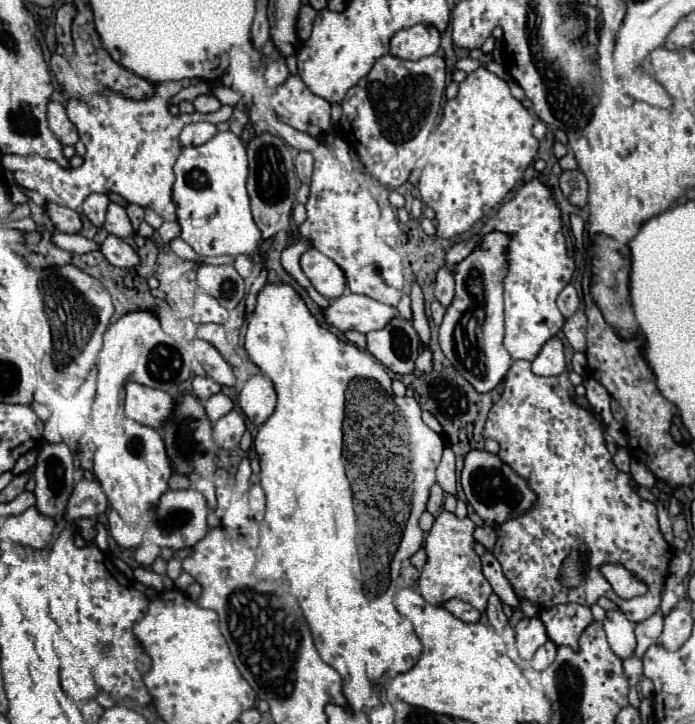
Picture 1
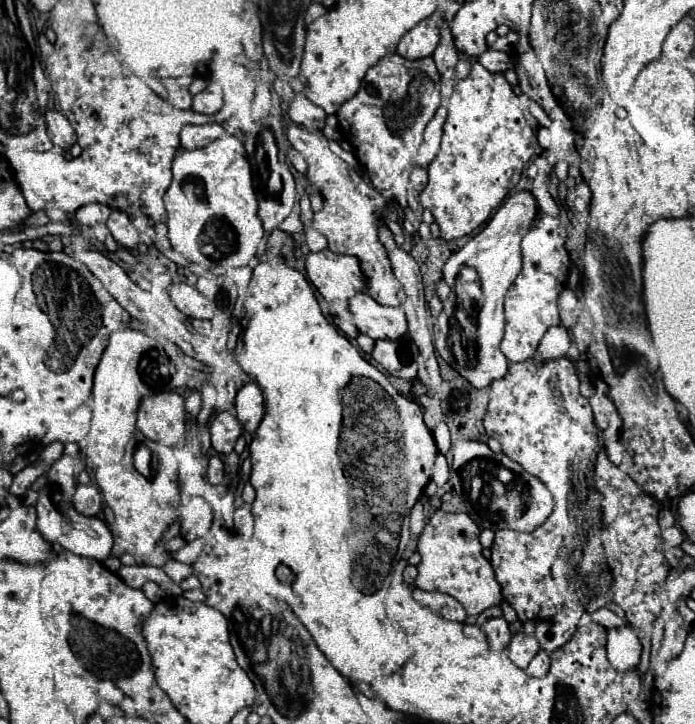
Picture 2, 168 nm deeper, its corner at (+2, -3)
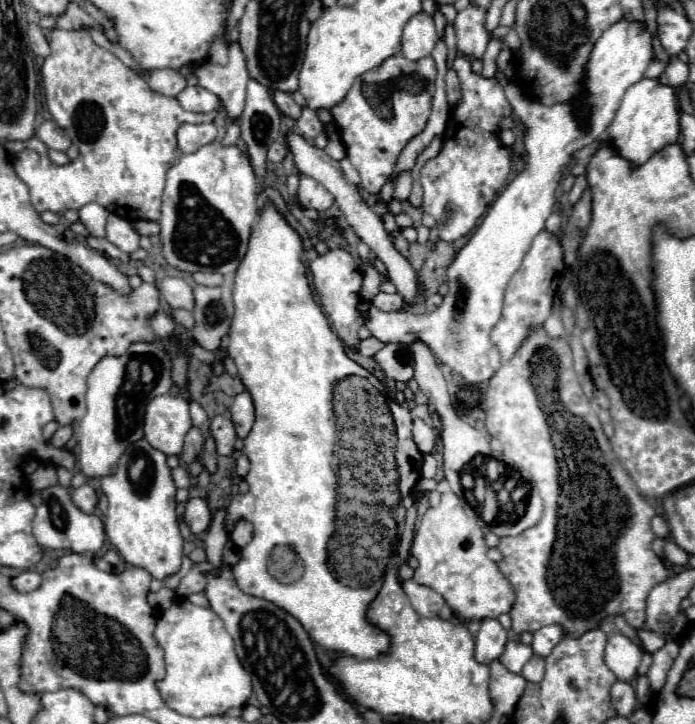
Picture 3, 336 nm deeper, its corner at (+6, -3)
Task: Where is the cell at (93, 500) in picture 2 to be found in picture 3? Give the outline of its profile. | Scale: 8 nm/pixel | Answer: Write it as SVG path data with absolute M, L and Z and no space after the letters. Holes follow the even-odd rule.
M81 485L79 489L73 489L71 499L85 513L93 513L93 509L97 507L97 491L91 485Z

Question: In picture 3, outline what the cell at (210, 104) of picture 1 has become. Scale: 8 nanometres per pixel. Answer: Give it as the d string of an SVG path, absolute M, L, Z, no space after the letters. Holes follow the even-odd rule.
M201 85L185 87L177 95L177 101L181 103L181 107L185 111L193 111L193 113L209 113L209 111L215 111L221 107L221 101L217 99L217 95L203 89Z

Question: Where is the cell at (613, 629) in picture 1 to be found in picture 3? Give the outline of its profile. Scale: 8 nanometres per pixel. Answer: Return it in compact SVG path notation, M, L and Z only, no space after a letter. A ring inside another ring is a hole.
M615 633L609 637L609 643L605 647L605 665L615 673L619 681L631 683L637 677L641 657L643 657L641 649L625 635Z

